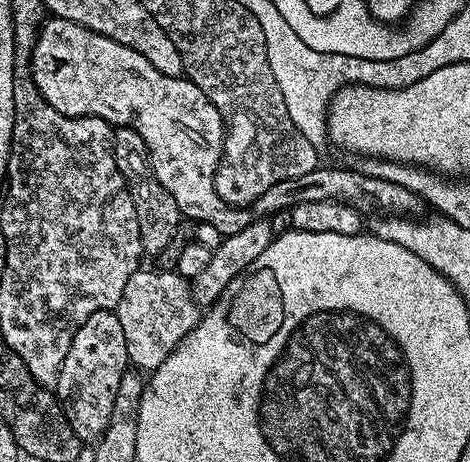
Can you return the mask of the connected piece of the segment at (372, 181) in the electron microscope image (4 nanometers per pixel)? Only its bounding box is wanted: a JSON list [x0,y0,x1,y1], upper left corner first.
[30,16,420,237]

